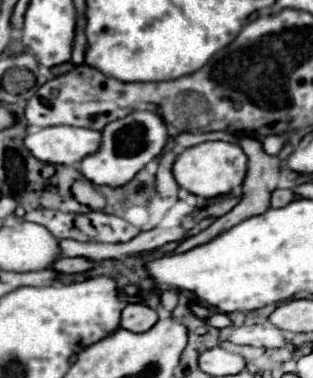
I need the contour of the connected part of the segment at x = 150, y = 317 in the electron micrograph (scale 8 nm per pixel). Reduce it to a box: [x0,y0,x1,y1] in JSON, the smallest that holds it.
[121,304,157,332]

